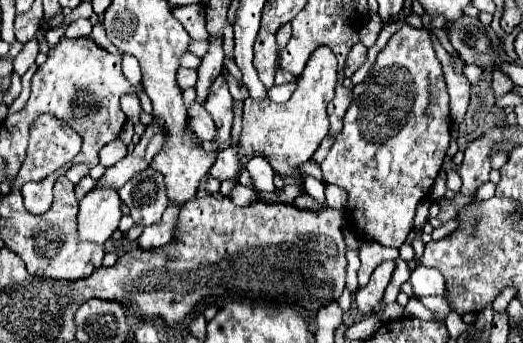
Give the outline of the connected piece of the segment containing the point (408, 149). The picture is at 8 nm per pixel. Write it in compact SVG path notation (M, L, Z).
M402 25L388 45L378 53L368 77L352 89L354 101L344 115L344 129L336 137L328 157L322 161L322 175L326 183L334 183L348 193L346 217L350 227L364 239L382 245L400 247L414 225L416 205L430 193L450 145L450 111L448 93L442 75L442 65L436 59L428 29L414 29Z

